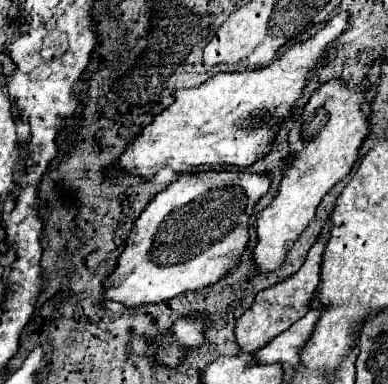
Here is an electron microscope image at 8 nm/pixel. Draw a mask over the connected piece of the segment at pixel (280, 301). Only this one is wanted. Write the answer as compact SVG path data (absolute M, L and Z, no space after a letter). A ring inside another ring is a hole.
M327 219L327 225L323 227L317 243L309 249L307 261L303 263L301 271L293 273L289 279L285 279L285 281L281 281L281 283L277 283L277 285L273 285L269 289L263 289L255 297L255 303L251 305L251 309L247 309L243 313L243 317L237 321L235 339L237 339L237 345L239 345L241 353L253 353L253 351L261 349L265 343L269 343L269 339L273 339L281 331L289 329L291 323L295 323L297 319L301 319L307 313L307 303L309 303L307 297L313 297L313 293L315 293L315 289L319 285L319 267L321 267L323 249L325 249L327 239L329 239L329 231L331 231L331 221Z

